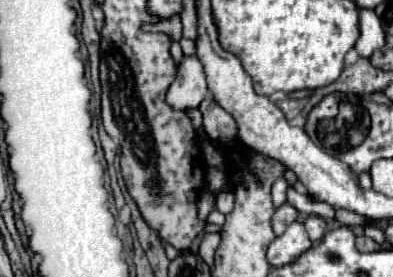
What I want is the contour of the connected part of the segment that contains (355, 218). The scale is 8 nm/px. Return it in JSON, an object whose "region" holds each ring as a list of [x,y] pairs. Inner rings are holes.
{"region":[[[335,209],[335,219],[341,223],[341,225],[347,225],[347,227],[355,227],[355,225],[373,225],[371,219],[363,217],[363,215],[357,215],[353,211],[347,211],[347,209]]]}

